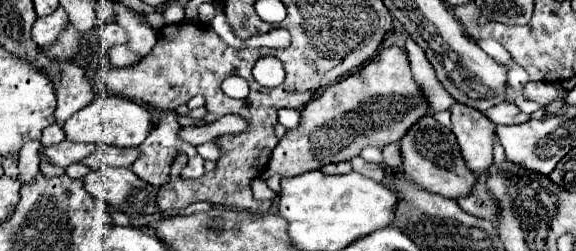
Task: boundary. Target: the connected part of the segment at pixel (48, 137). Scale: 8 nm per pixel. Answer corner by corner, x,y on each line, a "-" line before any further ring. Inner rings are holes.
51,124
43,130
43,136
41,136
41,150
51,146
51,144
59,144
65,140
65,132
63,132
63,126
61,124

